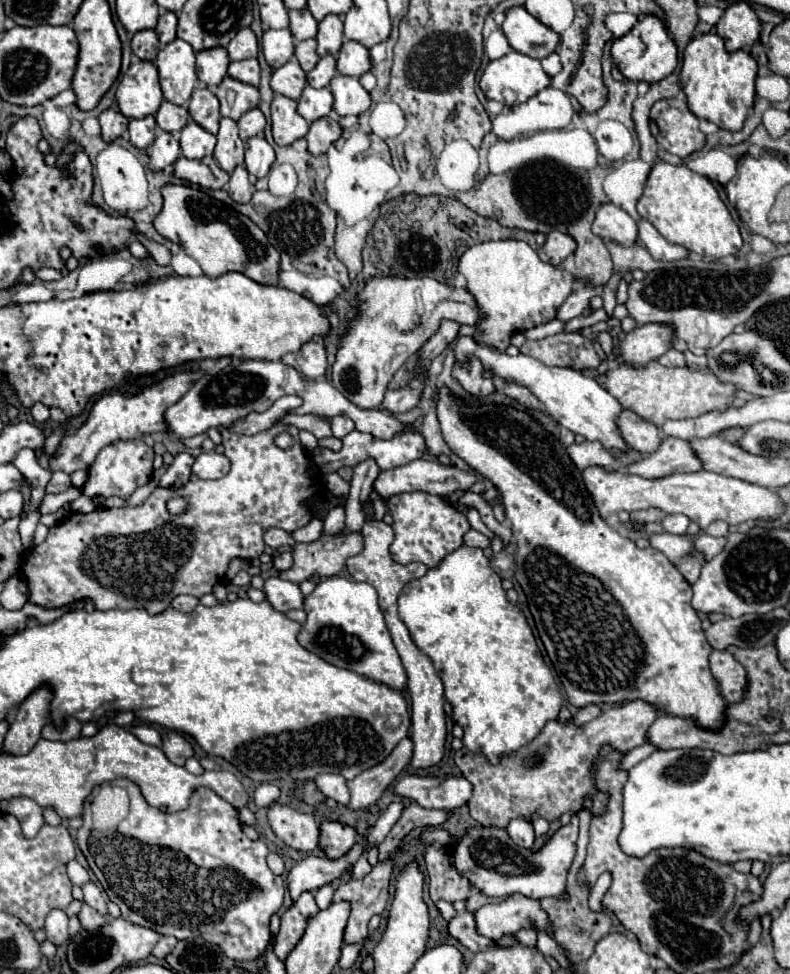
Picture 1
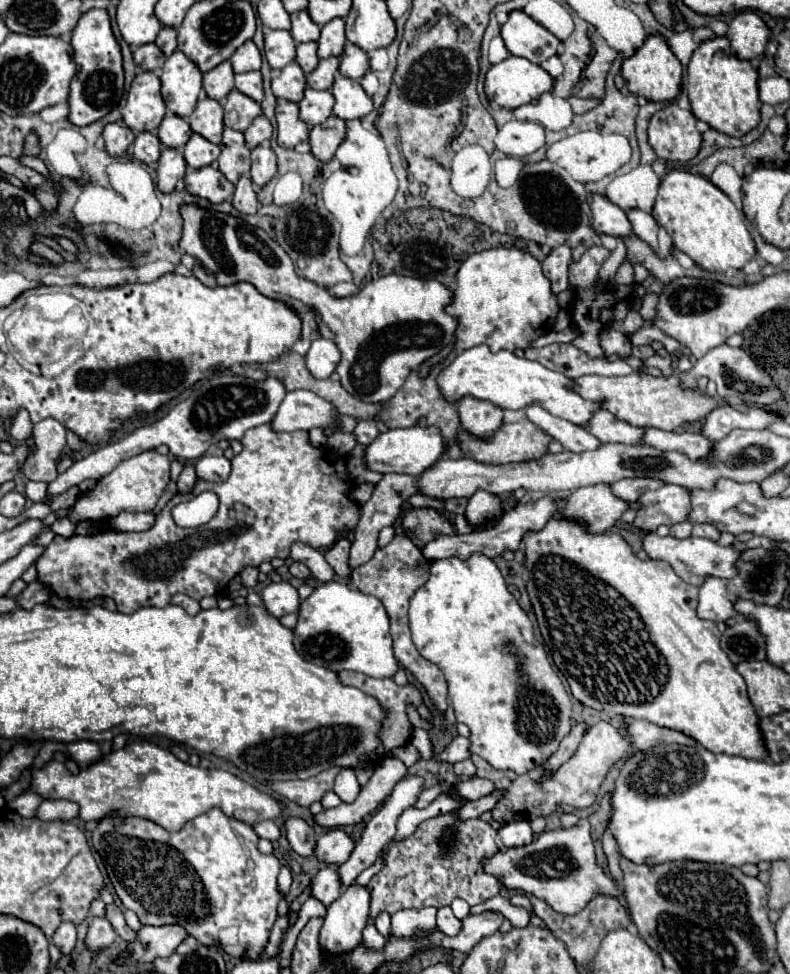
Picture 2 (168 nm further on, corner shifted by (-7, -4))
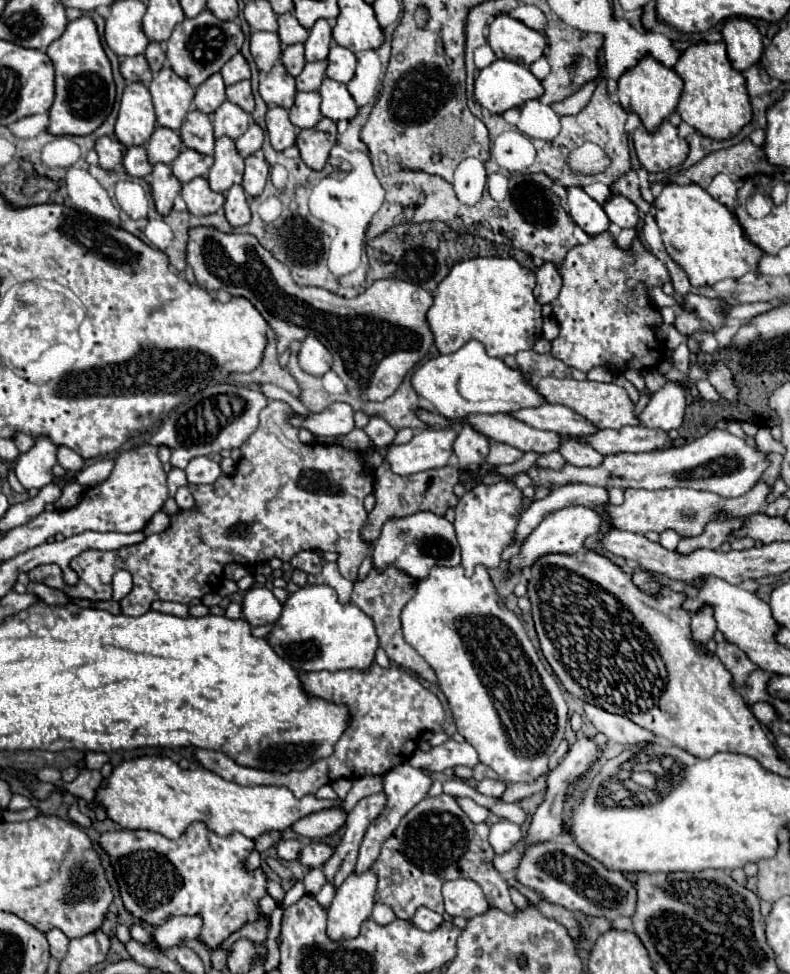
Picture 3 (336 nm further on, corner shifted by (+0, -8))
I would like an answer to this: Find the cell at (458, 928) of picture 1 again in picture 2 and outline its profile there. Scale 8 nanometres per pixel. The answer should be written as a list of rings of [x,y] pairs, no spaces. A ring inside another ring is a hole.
[[[444,906],[438,910],[438,930],[442,930],[446,936],[458,936],[462,928],[462,920],[458,920],[450,906]]]

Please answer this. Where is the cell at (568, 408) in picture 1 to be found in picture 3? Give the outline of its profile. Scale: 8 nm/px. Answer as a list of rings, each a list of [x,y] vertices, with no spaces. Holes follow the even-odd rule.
[[[469,340],[457,352],[439,354],[427,360],[415,370],[411,386],[417,392],[417,396],[429,400],[435,406],[435,410],[449,420],[469,414],[465,410],[487,410],[487,414],[507,414],[519,408],[543,404],[543,398],[525,380],[523,372],[509,368],[501,358],[487,356],[479,340]]]

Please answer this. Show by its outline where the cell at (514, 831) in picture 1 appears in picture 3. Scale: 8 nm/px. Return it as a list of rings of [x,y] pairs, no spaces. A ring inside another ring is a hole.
[[[499,820],[497,824],[491,826],[491,832],[489,832],[489,844],[493,846],[493,850],[497,854],[511,850],[521,838],[523,836],[521,836],[519,826],[509,822],[509,820]]]

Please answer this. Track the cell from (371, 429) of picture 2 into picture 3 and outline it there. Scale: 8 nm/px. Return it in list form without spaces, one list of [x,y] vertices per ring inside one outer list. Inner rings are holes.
[[[375,416],[369,420],[369,424],[365,426],[365,432],[371,436],[373,440],[373,446],[379,448],[379,446],[389,446],[393,440],[395,440],[395,428],[389,426],[387,420]]]

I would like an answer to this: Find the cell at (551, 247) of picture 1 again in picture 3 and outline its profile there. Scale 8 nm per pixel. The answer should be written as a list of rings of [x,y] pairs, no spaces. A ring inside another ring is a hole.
[[[545,262],[541,268],[537,268],[537,286],[535,286],[535,298],[539,304],[551,304],[559,292],[561,292],[561,276],[555,264]]]

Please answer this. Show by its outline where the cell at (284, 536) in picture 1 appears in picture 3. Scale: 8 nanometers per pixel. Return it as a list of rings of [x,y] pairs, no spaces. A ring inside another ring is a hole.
[[[299,552],[297,556],[291,558],[289,564],[297,570],[307,572],[307,574],[319,574],[323,568],[323,558],[317,552]]]

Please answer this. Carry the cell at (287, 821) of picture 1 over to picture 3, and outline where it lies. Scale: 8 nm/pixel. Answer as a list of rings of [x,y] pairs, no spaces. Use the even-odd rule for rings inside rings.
[[[277,840],[275,850],[281,860],[297,860],[301,852],[301,844],[297,840]]]

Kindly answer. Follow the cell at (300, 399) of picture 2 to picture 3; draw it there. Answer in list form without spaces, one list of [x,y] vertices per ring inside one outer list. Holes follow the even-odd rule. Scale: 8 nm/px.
[[[335,402],[327,410],[319,414],[311,414],[309,418],[291,416],[291,424],[297,428],[307,428],[315,436],[343,436],[355,428],[353,420],[355,410],[345,402]]]

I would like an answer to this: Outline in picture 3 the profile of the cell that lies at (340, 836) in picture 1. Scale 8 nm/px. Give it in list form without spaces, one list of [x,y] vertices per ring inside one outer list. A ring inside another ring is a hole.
[[[311,842],[309,846],[305,846],[299,854],[299,862],[307,868],[317,868],[317,866],[323,866],[333,854],[333,848],[327,846],[327,844],[321,844],[321,842]]]

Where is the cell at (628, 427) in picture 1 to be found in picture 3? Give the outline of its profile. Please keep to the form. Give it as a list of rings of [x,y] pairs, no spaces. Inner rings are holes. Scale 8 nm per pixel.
[[[541,404],[537,408],[521,408],[511,412],[513,418],[537,428],[537,430],[553,430],[563,436],[585,436],[597,432],[597,428],[581,418],[577,412],[557,406],[557,404]]]

